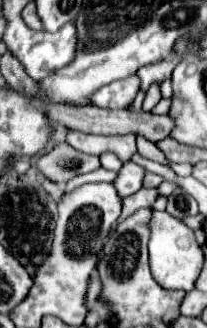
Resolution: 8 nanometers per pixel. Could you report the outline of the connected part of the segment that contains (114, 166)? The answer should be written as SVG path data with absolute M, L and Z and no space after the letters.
M105 152L105 154L101 154L101 166L103 166L105 170L117 172L117 170L121 168L121 160L119 160L113 152Z

